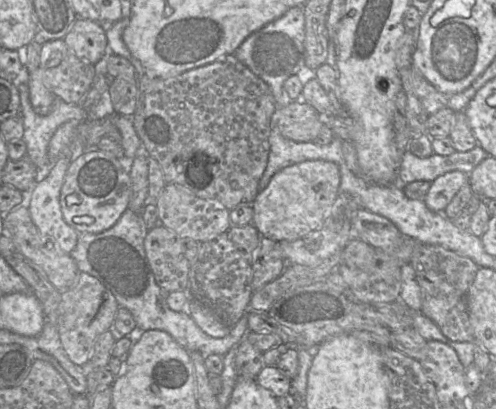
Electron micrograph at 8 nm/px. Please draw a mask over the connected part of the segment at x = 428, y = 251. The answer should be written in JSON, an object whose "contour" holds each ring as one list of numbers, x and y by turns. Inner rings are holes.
{"contour":[[424,243,416,245,410,265,420,287,421,313,431,319,449,340,474,342,467,308,467,293,479,266,470,258,452,250]]}

